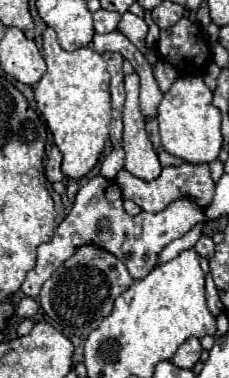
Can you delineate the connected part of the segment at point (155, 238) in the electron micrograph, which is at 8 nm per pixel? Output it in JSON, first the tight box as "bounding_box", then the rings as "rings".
{"bounding_box":[22,174,206,298],"rings":[[[100,174],[90,178],[76,194],[70,214],[60,222],[52,240],[38,246],[36,266],[26,274],[22,292],[26,296],[36,298],[40,294],[42,284],[50,278],[50,274],[58,266],[62,266],[78,248],[82,248],[86,244],[98,246],[98,248],[114,254],[128,268],[128,272],[132,274],[134,280],[146,278],[158,264],[158,256],[164,246],[168,246],[176,238],[182,238],[192,226],[206,220],[204,210],[200,206],[194,206],[194,202],[188,198],[172,202],[166,210],[162,210],[158,214],[140,212],[134,218],[126,214],[122,202],[124,202],[122,192],[120,192],[120,186],[116,184],[116,180],[108,180]]]}

